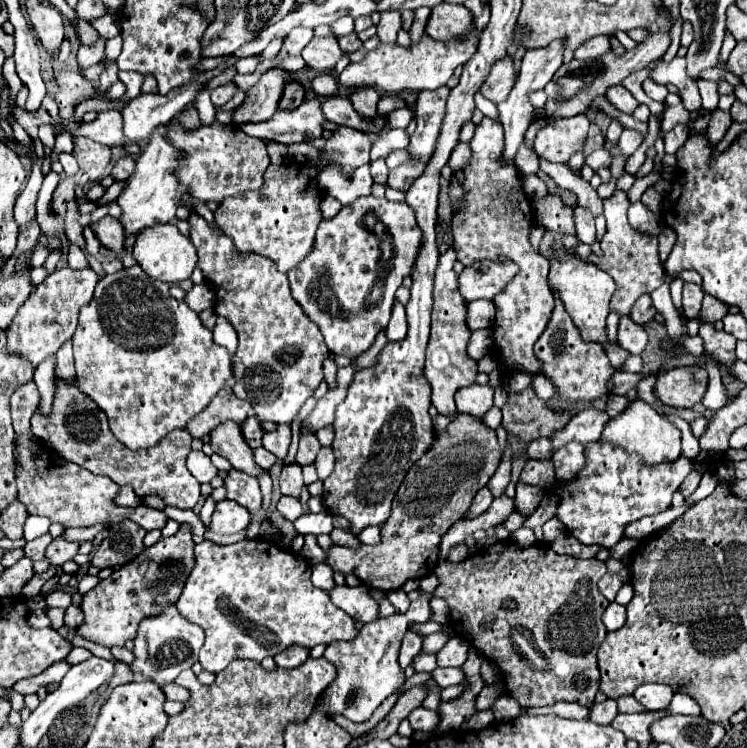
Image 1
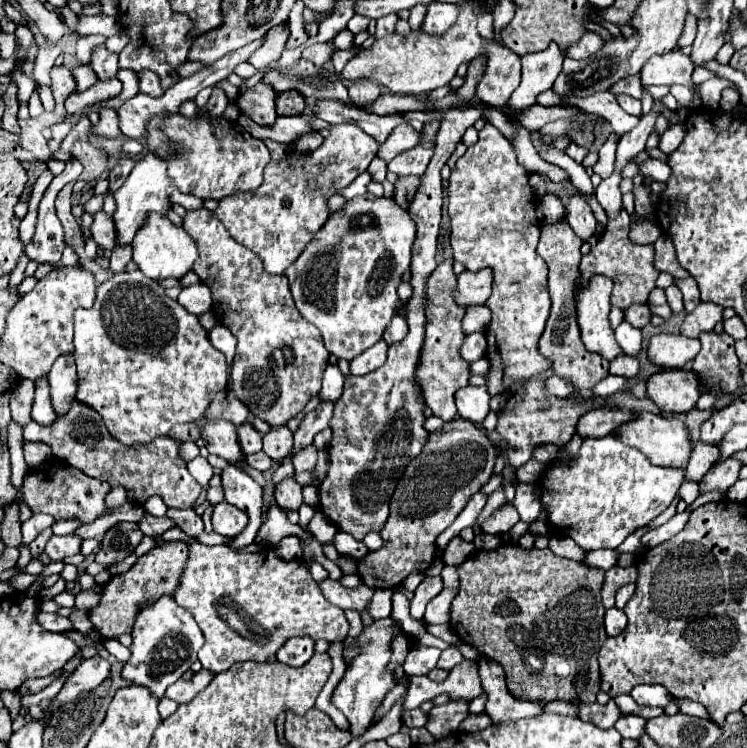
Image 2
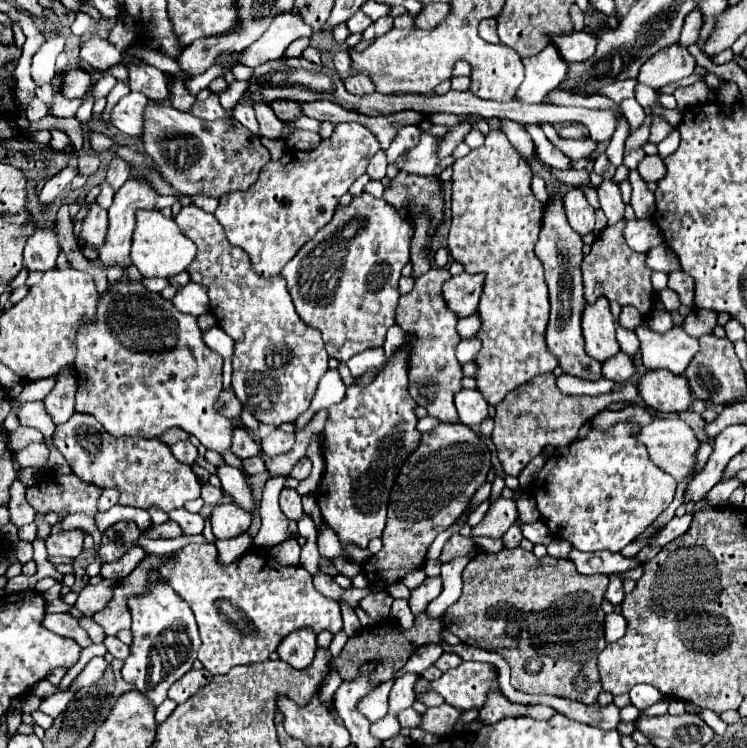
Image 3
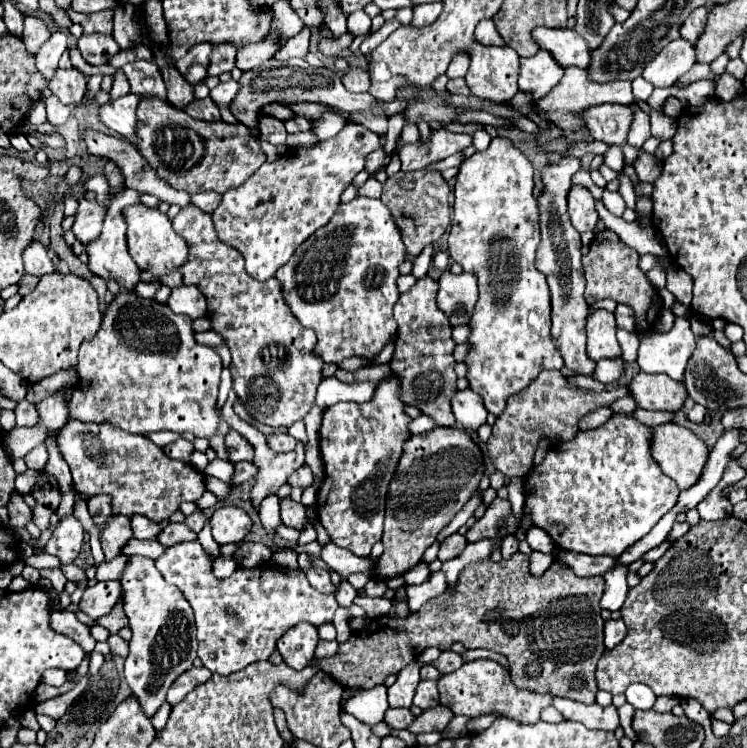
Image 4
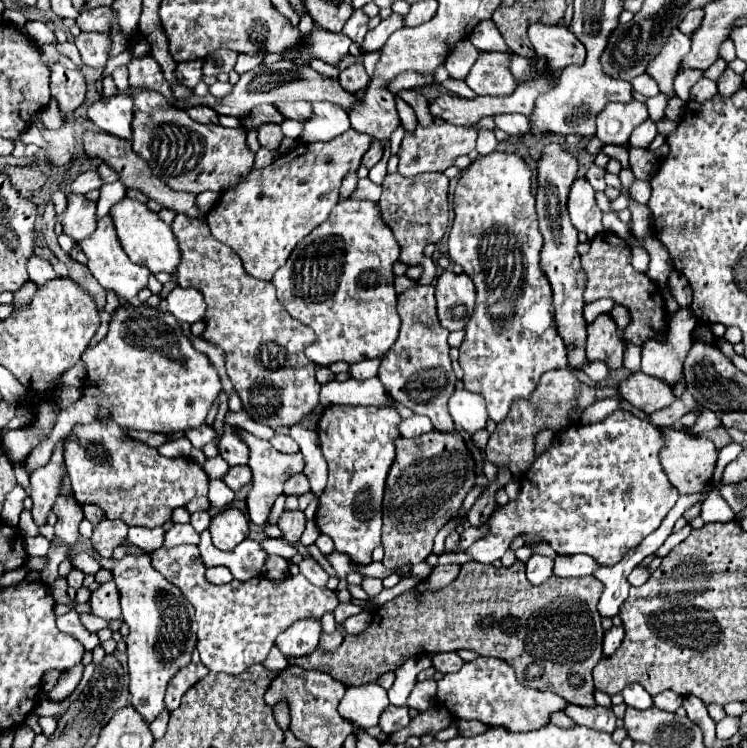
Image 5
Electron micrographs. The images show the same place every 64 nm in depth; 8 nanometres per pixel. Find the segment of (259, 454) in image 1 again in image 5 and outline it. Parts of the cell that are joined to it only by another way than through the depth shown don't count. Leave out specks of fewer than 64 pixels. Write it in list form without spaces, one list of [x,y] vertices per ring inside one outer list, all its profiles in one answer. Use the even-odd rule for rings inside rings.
[[[234,466],[226,472],[226,476],[222,480],[230,490],[238,492],[242,486],[246,486],[252,480],[252,472],[248,466]]]

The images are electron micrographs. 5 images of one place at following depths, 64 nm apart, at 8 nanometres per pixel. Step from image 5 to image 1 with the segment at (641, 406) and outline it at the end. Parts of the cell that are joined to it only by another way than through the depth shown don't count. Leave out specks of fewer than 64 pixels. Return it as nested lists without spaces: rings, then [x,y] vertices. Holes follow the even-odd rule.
[[[682,366],[656,376],[654,394],[670,408],[698,408],[708,386],[708,372],[700,366]]]

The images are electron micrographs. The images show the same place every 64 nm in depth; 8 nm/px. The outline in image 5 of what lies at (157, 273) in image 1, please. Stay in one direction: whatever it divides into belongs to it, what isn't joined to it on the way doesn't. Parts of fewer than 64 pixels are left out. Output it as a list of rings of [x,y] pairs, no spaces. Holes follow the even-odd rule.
[[[122,198],[118,204],[114,204],[108,210],[108,216],[116,228],[116,236],[122,244],[122,250],[126,250],[128,258],[136,264],[148,266],[152,274],[156,272],[174,272],[180,264],[180,248],[178,242],[170,230],[154,212],[150,212],[142,202],[132,198]]]

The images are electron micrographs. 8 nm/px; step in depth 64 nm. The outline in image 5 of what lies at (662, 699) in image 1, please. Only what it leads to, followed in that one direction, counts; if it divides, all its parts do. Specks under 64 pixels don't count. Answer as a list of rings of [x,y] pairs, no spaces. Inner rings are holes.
[[[630,684],[622,690],[622,696],[624,696],[624,702],[632,708],[640,708],[640,710],[646,710],[650,708],[654,702],[652,702],[652,696],[640,686],[640,684]]]

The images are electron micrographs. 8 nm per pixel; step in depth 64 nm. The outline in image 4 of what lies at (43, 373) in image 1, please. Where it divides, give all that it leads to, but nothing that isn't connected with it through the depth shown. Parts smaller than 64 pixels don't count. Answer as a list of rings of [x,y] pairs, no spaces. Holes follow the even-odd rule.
[[[26,400],[18,402],[14,412],[16,412],[16,426],[34,426],[38,422],[38,412],[36,412],[34,404],[30,404]]]

